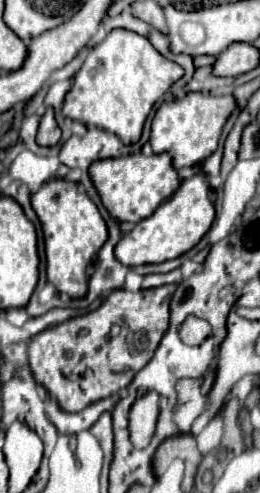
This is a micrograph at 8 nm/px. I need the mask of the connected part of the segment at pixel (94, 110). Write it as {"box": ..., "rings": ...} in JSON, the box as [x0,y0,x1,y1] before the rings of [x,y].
{"box":[62,30,184,146],"rings":[[[112,30],[98,46],[90,48],[82,68],[74,74],[72,88],[62,104],[62,114],[86,126],[104,128],[130,146],[140,138],[152,106],[178,78],[182,78],[182,74],[184,70],[156,52],[146,36],[128,30]]]}

